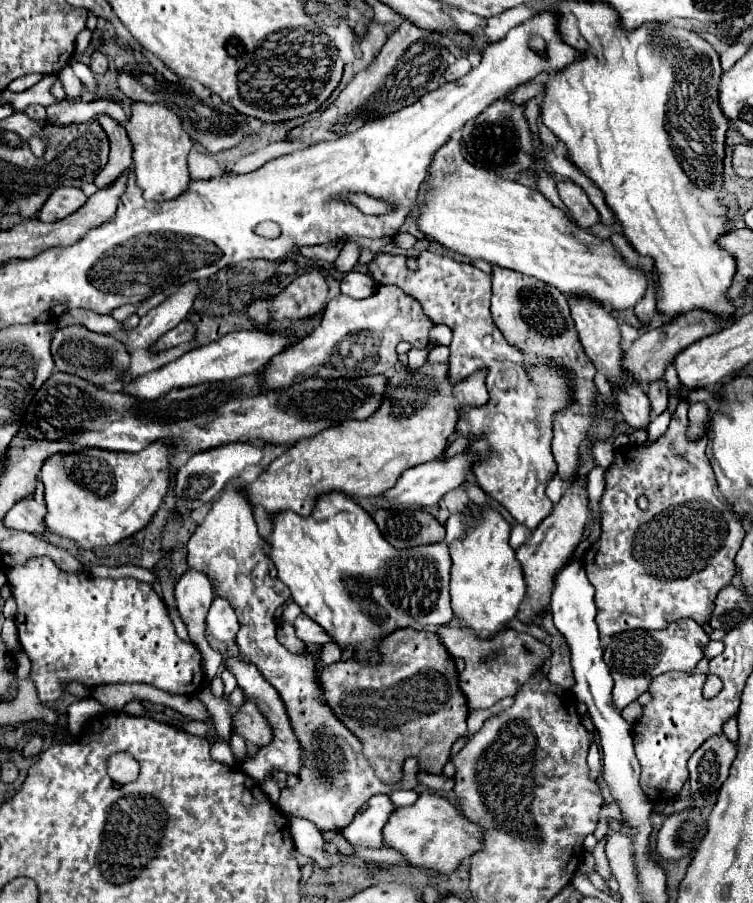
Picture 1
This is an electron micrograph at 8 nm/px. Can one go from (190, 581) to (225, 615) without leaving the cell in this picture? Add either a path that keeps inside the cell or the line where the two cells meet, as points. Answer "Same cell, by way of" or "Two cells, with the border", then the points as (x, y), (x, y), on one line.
Two cells, with the border (206, 635), (206, 619), (214, 595)

